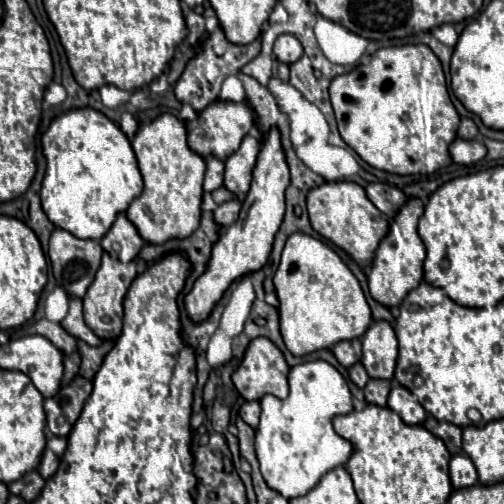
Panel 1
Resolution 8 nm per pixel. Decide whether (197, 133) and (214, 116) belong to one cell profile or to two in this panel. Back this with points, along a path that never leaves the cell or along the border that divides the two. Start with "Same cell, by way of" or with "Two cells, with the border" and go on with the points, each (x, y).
Same cell, by way of (208, 125)

